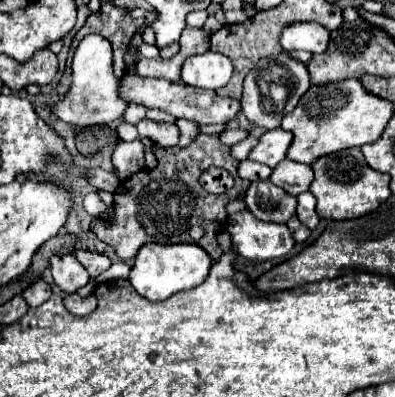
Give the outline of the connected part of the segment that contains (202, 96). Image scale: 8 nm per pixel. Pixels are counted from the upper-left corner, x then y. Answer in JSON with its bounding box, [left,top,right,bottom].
[121,76,241,124]

